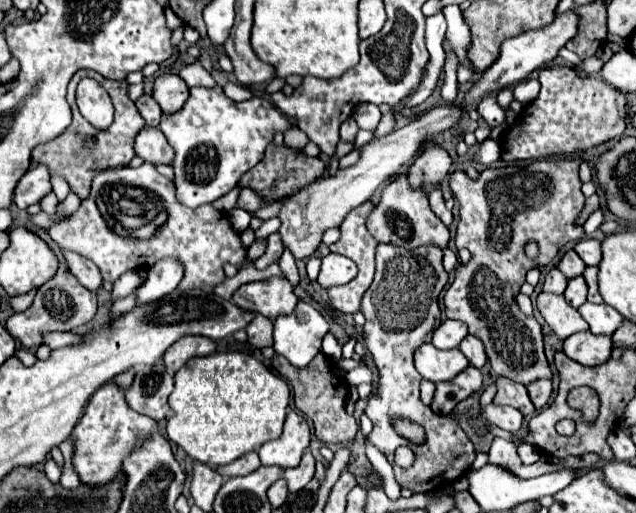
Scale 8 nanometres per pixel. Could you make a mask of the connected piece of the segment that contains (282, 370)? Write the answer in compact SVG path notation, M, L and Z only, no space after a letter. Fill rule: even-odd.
M320 351L314 361L310 365L306 365L304 369L298 369L294 367L288 359L284 359L282 355L274 355L272 359L272 367L292 383L292 389L294 389L294 403L296 407L308 415L314 423L314 431L316 431L316 437L322 441L322 443L350 443L356 433L358 433L358 425L356 425L356 419L352 415L346 413L344 409L344 403L350 395L350 387L348 387L348 381L332 367L330 359L326 357L324 351Z

